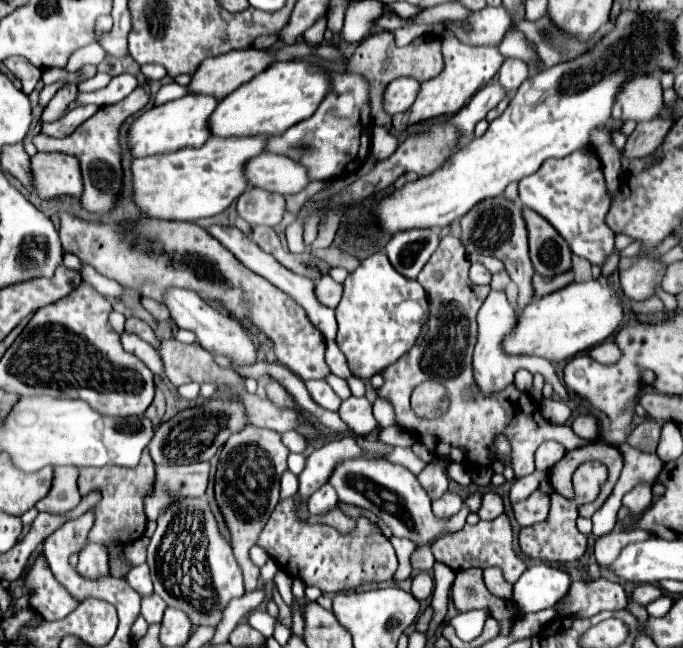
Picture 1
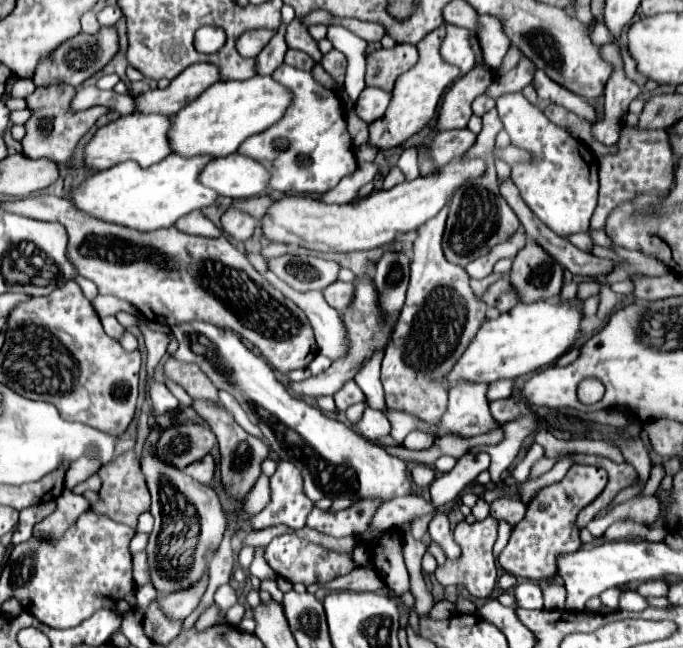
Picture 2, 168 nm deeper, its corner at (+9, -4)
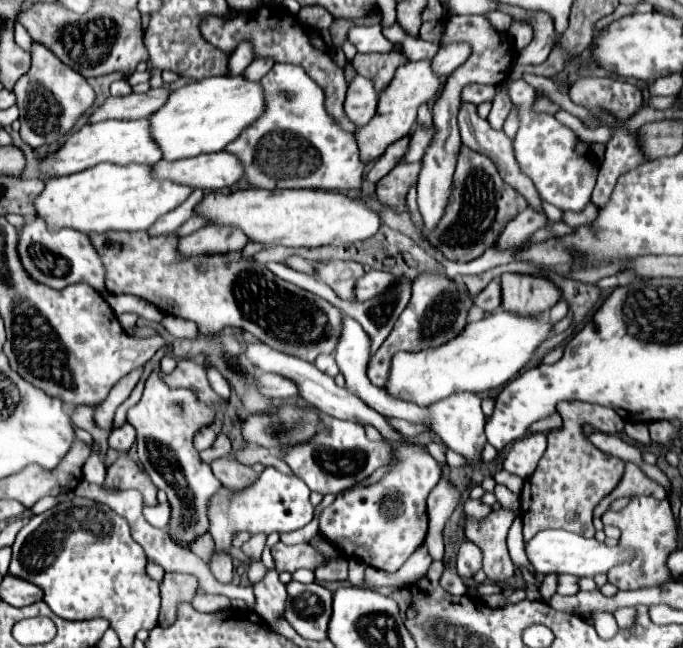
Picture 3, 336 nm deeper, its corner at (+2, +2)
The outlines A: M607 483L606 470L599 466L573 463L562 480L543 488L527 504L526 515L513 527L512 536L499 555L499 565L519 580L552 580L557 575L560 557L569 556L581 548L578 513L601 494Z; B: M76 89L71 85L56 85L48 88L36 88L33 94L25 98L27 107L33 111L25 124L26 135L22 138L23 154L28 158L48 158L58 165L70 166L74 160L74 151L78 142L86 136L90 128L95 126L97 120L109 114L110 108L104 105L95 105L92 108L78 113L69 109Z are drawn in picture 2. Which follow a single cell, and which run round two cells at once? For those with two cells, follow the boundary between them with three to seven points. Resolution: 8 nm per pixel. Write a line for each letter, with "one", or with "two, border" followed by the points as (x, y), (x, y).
A: one
B: one

